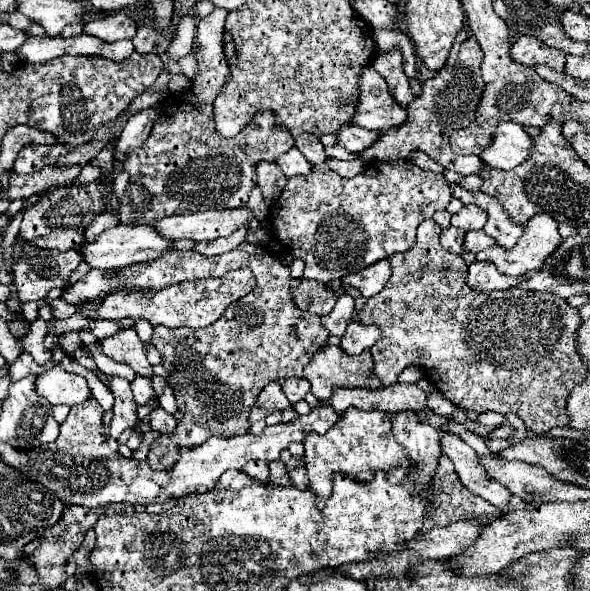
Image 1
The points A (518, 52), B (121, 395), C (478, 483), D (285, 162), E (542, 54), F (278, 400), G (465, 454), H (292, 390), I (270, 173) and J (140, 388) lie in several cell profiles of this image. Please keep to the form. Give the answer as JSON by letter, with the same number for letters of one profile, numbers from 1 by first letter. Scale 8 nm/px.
{"A":1,"B":2,"C":3,"D":4,"E":1,"F":5,"G":3,"H":6,"I":7,"J":8}

